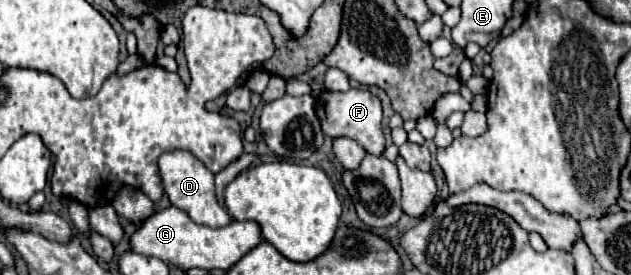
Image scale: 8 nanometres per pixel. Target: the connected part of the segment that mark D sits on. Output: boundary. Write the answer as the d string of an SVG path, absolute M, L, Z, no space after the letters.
M188 151L164 153L164 155L160 155L158 165L160 165L160 175L162 175L164 189L166 189L170 203L174 207L186 211L194 223L208 225L208 227L226 227L232 221L232 217L226 213L226 209L222 205L218 205L218 199L214 193L214 173L208 171L192 153L188 153Z

